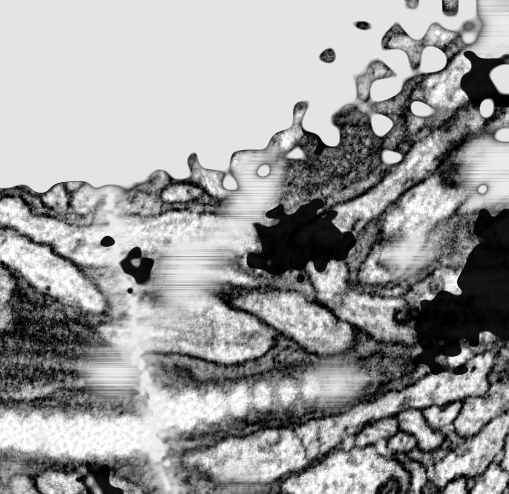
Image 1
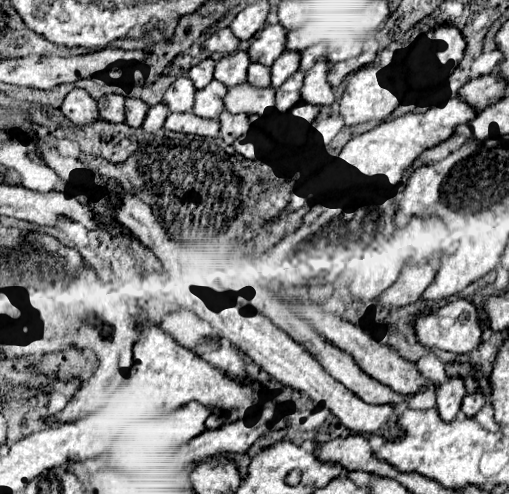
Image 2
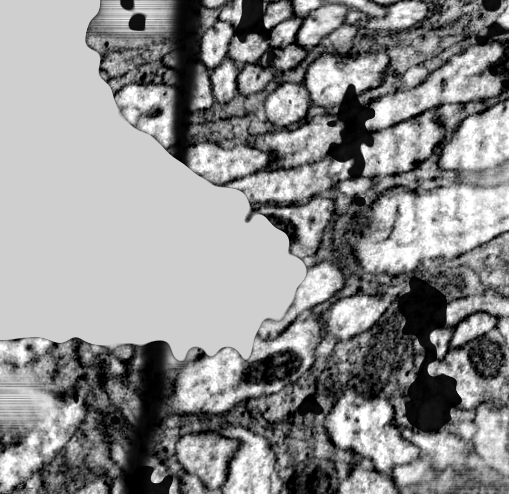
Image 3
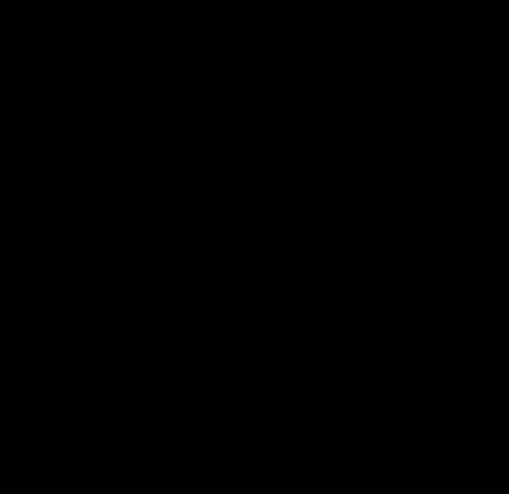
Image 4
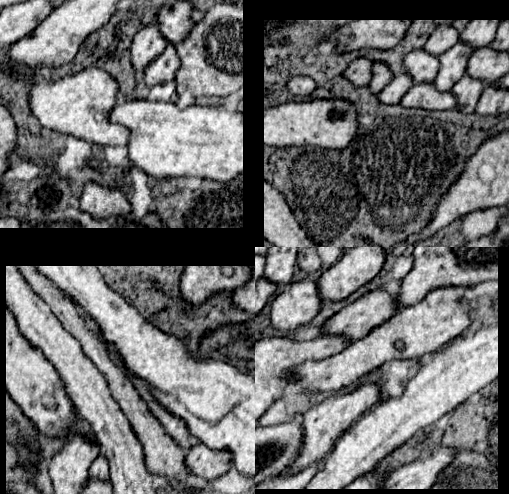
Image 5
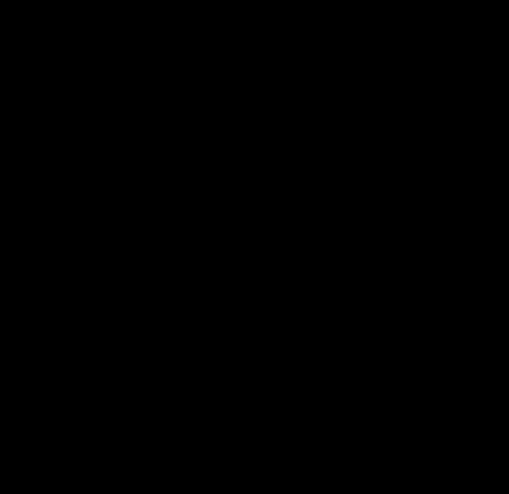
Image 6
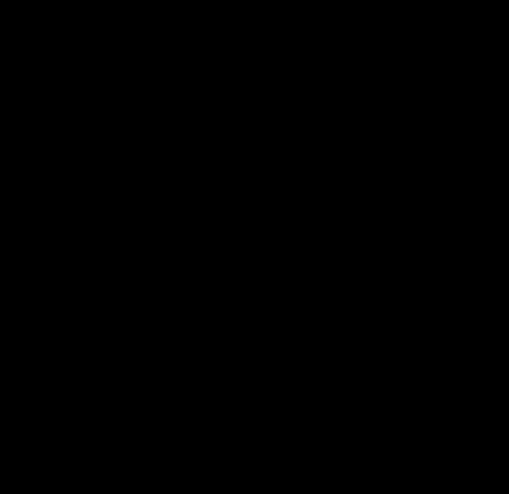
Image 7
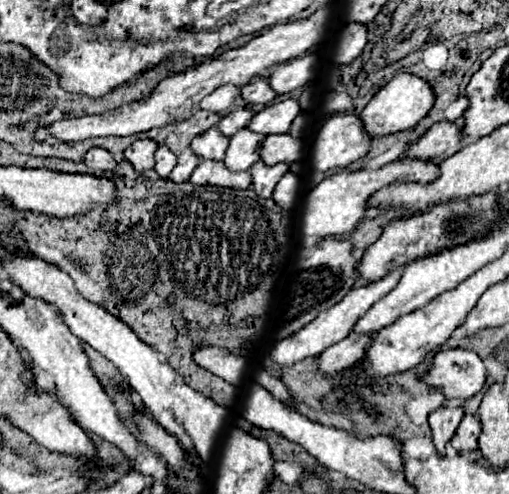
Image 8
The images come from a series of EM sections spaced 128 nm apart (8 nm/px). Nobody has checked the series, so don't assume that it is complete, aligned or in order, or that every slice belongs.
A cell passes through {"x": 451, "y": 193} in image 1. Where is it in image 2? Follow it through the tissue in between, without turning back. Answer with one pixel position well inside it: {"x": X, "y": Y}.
{"x": 371, "y": 276}

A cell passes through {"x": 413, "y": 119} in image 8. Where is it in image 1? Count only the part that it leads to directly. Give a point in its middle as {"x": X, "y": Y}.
{"x": 412, "y": 50}

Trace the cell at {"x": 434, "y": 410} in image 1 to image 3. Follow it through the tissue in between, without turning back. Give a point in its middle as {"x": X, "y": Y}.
{"x": 435, "y": 337}

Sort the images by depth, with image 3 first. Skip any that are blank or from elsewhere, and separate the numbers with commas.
3, 5, 8, 2, 1

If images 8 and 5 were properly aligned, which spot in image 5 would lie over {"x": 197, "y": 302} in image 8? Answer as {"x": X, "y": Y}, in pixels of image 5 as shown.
{"x": 391, "y": 230}

